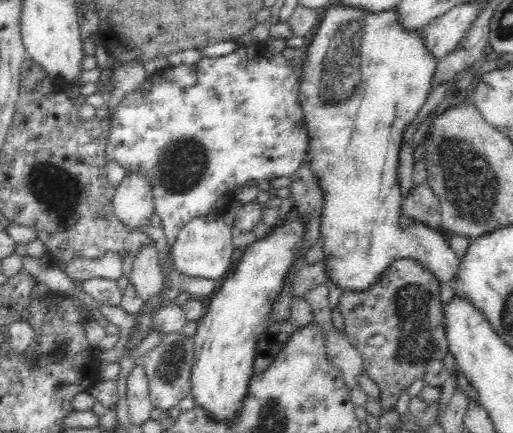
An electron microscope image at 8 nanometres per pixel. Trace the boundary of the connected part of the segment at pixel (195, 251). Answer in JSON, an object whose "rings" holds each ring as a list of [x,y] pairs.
{"rings":[[[210,213],[196,217],[185,224],[175,243],[171,248],[174,269],[189,277],[199,276],[200,278],[212,278],[216,280],[226,274],[228,268],[233,266],[230,263],[232,256],[232,228],[226,226],[224,217],[220,213]]]}

